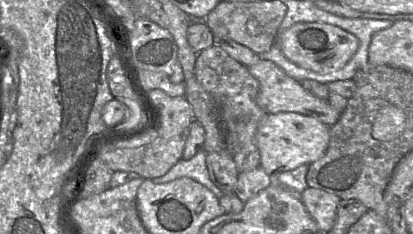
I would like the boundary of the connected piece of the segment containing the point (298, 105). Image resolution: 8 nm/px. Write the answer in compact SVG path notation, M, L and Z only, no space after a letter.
M260 59L248 67L249 72L259 83L257 102L266 113L294 112L314 117L331 127L340 118L341 112L336 110L328 100L318 98L309 93L299 81L287 75L279 66L269 60Z

